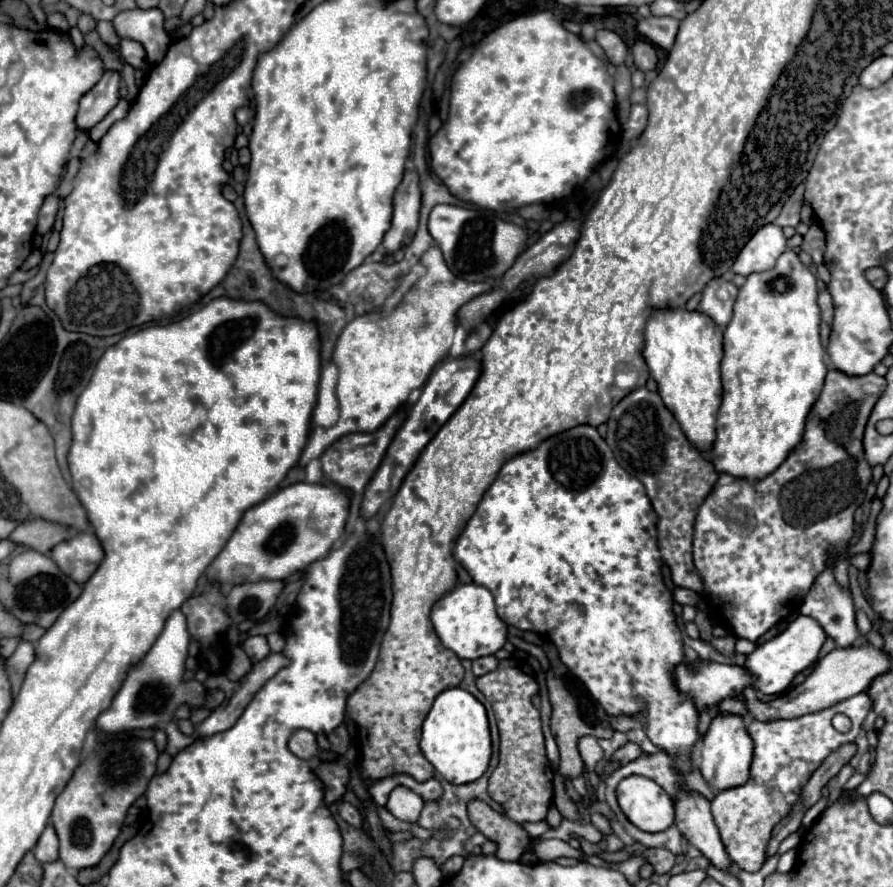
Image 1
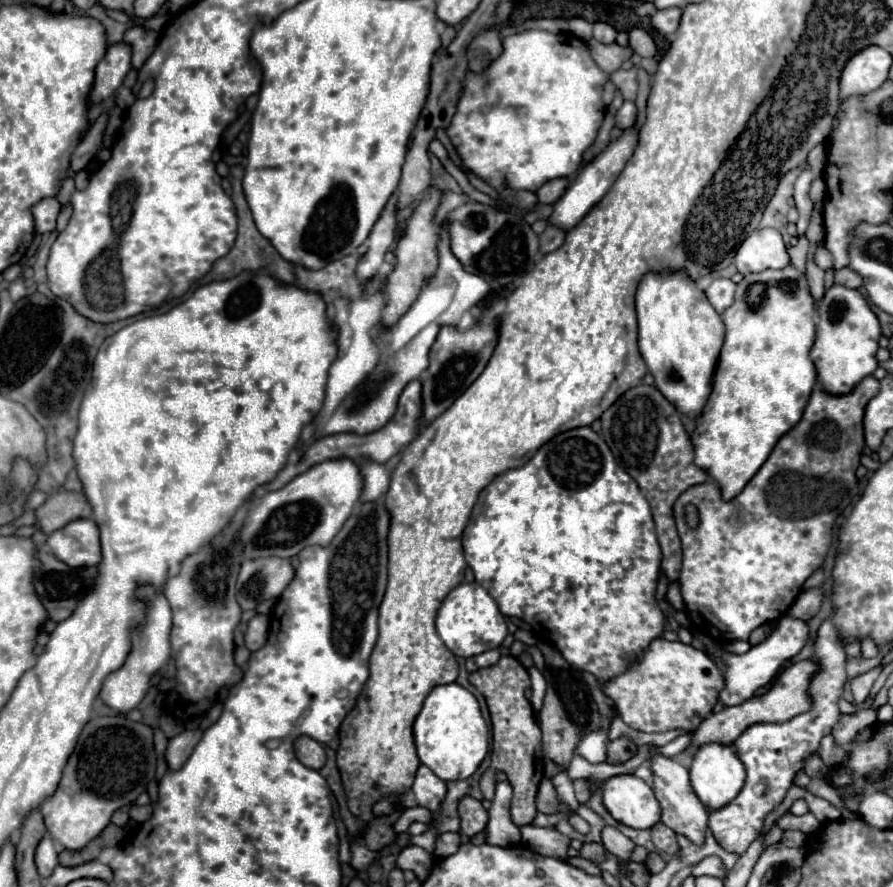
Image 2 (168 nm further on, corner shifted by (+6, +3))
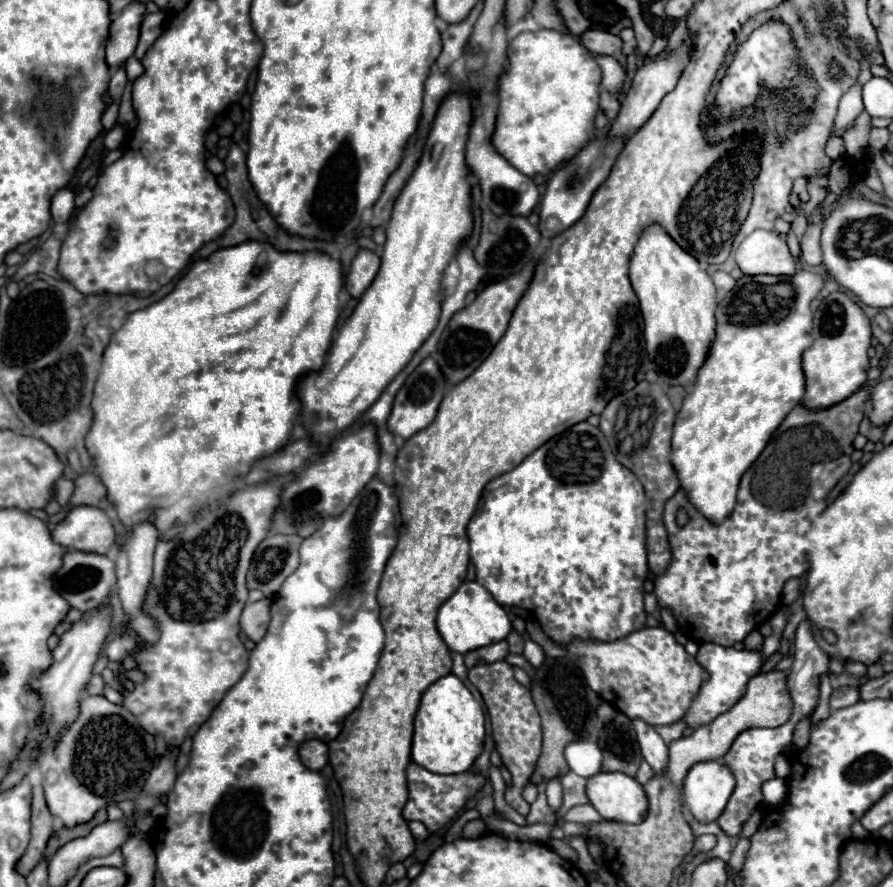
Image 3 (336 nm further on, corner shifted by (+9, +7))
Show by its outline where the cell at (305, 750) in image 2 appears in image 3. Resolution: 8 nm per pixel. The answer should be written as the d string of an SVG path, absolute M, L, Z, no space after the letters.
M306 740L300 744L298 754L302 758L302 764L306 764L306 768L310 770L322 770L324 768L324 754L326 754L326 762L328 762L328 748L324 748L322 740Z

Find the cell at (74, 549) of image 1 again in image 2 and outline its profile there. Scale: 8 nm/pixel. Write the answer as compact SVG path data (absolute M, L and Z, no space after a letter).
M89 518L73 520L65 528L49 534L47 546L51 546L59 560L73 568L97 566L101 562L99 528Z

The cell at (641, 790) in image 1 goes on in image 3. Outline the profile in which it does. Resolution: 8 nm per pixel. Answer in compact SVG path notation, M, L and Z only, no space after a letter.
M598 772L588 778L586 792L604 820L638 824L648 814L648 798L642 784L624 772Z

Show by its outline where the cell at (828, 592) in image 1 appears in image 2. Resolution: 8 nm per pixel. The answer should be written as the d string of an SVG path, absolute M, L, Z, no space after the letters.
M825 620L817 630L811 660L819 664L819 670L811 676L809 682L811 710L795 716L785 724L753 724L733 742L733 750L747 770L747 780L735 800L731 800L725 808L709 814L709 828L713 830L715 840L727 852L743 854L749 848L749 844L759 836L765 816L785 798L795 774L803 768L805 758L819 748L821 738L833 730L835 722L841 716L837 700L843 696L843 686L847 682L847 656L845 648L839 642L839 632L835 630L831 620Z

